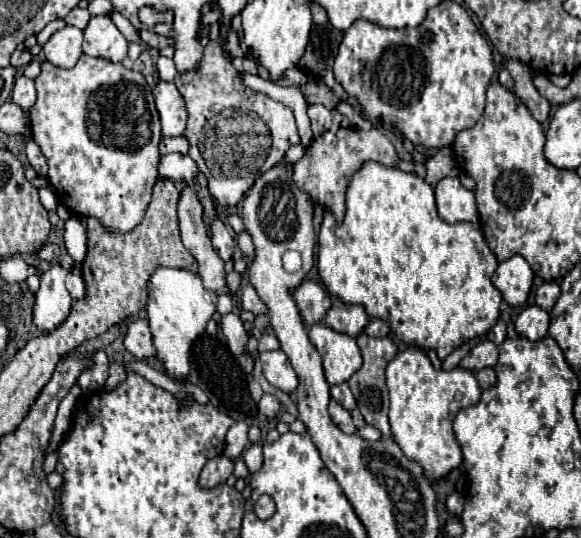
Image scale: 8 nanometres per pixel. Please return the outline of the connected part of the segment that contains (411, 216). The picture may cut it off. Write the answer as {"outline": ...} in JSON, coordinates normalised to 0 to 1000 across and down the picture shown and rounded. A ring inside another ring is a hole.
{"outline":[[[625,301],[597,349],[597,390],[587,416],[559,390],[546,446],[546,498],[559,535],[597,565],[625,565],[642,591],[666,595],[701,639],[752,651],[766,669],[797,636],[838,621],[859,591],[862,546],[845,528],[855,480],[831,442],[824,416],[769,416],[756,405],[745,346],[714,323],[649,301]]]}

